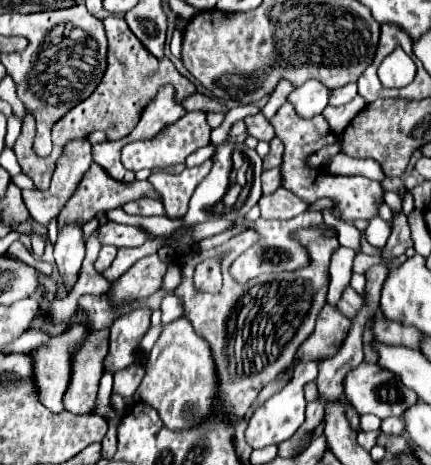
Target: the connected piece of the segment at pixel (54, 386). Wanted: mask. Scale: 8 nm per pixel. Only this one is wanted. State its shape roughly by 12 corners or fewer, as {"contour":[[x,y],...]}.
{"contour":[[85,328],[29,352],[39,402],[53,414],[71,376]]}

